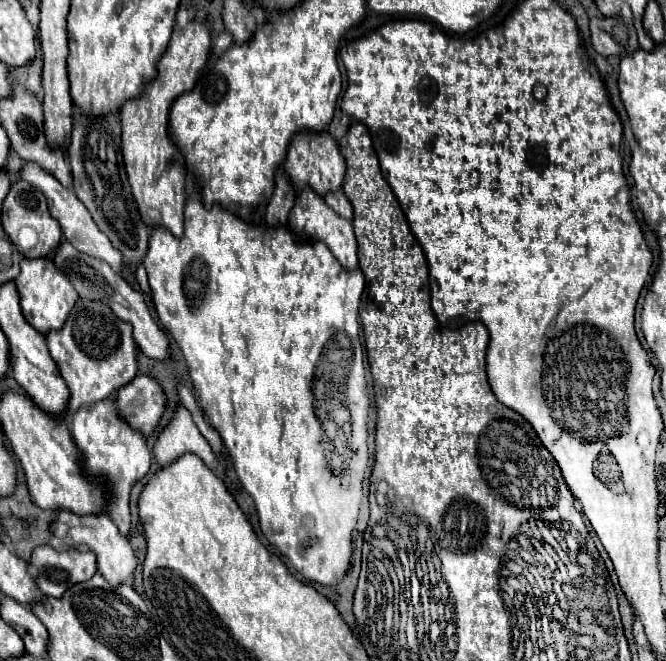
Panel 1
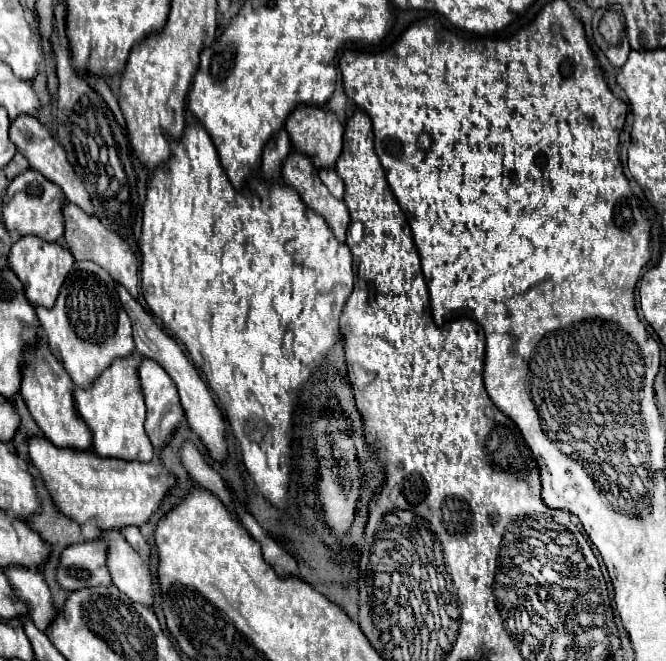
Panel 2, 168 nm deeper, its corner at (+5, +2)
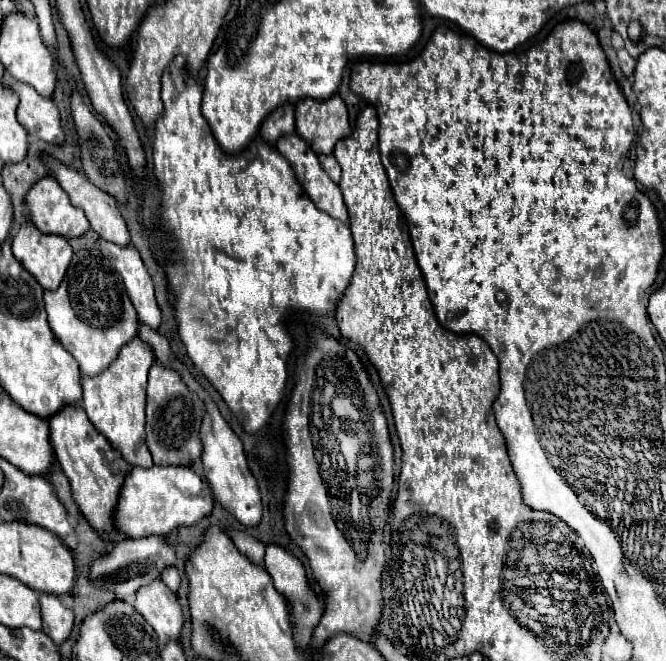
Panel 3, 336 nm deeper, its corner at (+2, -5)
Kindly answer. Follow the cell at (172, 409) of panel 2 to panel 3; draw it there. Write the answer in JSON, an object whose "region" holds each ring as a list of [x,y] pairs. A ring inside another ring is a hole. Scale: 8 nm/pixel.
{"region":[[[153,364],[149,370],[149,386],[147,386],[147,446],[153,454],[153,462],[157,466],[191,466],[201,458],[201,422],[205,416],[205,402],[193,392],[181,378],[181,374],[173,368]]]}

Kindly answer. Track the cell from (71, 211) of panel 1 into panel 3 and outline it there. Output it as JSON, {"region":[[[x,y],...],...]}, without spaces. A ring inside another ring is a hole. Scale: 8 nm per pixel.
{"region":[[[101,240],[99,250],[105,258],[109,258],[115,266],[115,270],[123,276],[127,294],[139,314],[139,320],[147,324],[149,328],[157,330],[161,324],[161,308],[155,298],[153,280],[139,256],[139,252],[133,246],[117,246],[113,242]]]}

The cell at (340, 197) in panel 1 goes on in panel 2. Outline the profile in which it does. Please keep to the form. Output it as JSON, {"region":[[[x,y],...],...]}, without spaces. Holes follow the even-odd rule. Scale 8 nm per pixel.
{"region":[[[320,169],[320,179],[322,179],[322,183],[328,187],[328,191],[330,191],[336,199],[342,199],[342,197],[344,197],[344,183],[342,183],[342,179],[338,177],[336,169]]]}

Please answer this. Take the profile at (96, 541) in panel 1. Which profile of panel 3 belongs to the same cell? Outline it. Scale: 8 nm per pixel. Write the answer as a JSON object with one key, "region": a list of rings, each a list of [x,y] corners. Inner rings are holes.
{"region":[[[155,580],[137,592],[135,610],[153,626],[161,644],[181,638],[181,604],[177,602],[177,594],[173,594],[161,580]]]}

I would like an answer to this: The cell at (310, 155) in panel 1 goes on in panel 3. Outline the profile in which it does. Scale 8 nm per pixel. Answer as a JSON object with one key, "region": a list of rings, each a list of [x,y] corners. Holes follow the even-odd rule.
{"region":[[[333,94],[327,100],[303,98],[295,106],[297,134],[317,154],[331,154],[339,138],[351,134],[347,106],[339,94]]]}

